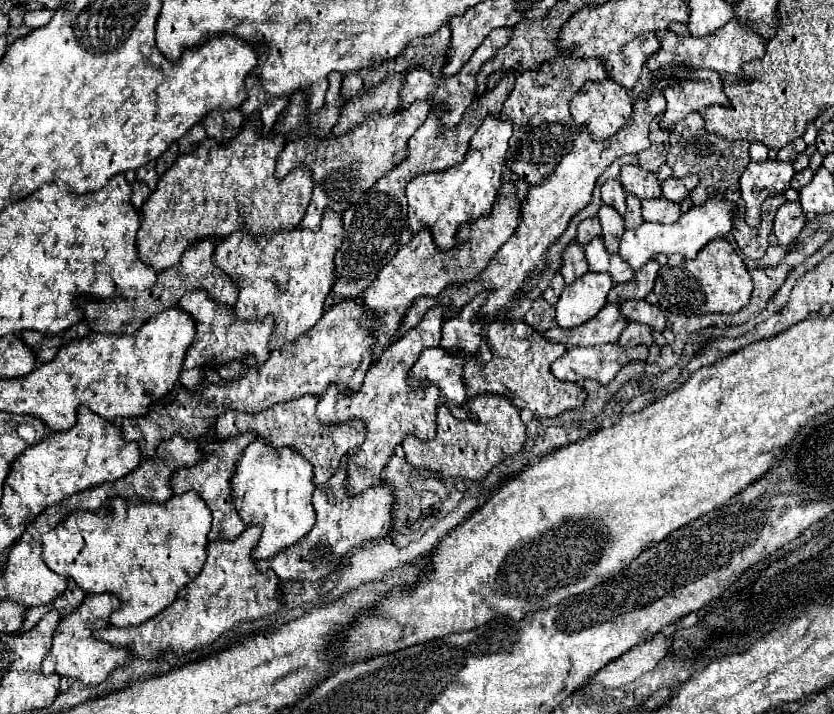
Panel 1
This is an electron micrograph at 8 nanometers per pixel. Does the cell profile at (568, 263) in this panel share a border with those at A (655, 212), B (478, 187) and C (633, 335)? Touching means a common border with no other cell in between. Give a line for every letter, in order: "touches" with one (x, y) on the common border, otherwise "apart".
A: apart
B: apart
C: apart

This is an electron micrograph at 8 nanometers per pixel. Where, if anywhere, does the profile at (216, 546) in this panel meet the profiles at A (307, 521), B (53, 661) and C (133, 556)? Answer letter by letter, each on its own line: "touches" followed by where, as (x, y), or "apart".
A: touches (258, 540)
B: touches (108, 641)
C: touches (173, 601)

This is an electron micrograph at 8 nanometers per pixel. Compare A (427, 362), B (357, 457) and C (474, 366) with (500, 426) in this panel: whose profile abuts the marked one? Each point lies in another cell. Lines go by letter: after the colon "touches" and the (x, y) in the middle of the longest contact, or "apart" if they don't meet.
A: touches (452, 412)
B: touches (435, 428)
C: touches (500, 395)

